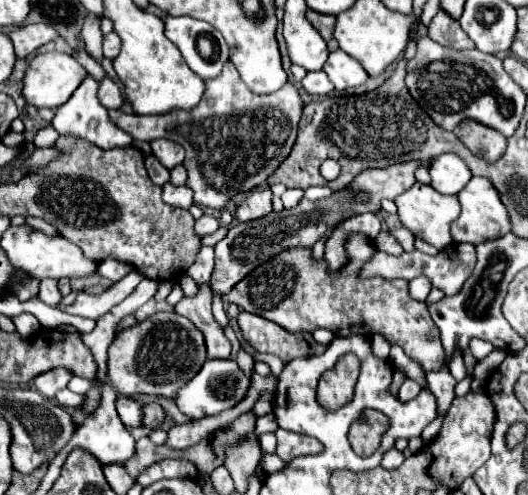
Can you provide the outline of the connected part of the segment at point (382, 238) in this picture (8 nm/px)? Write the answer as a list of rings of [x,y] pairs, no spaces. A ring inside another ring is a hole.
[[[379,232],[379,236],[375,238],[375,246],[381,248],[383,252],[387,252],[387,254],[395,254],[395,256],[399,256],[399,254],[403,252],[401,244],[393,238],[391,232]]]

